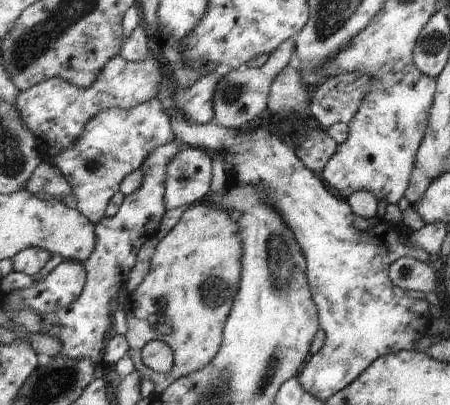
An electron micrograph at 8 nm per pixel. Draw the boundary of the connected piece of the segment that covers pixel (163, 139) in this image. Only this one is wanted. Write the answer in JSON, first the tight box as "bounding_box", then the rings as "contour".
{"bounding_box":[49,99,176,225],"contour":[[[157,99],[136,105],[131,109],[112,107],[94,115],[83,128],[74,145],[49,162],[59,168],[77,198],[76,210],[95,225],[106,217],[106,209],[113,196],[120,192],[121,182],[142,168],[153,150],[176,141],[170,117]]]}

